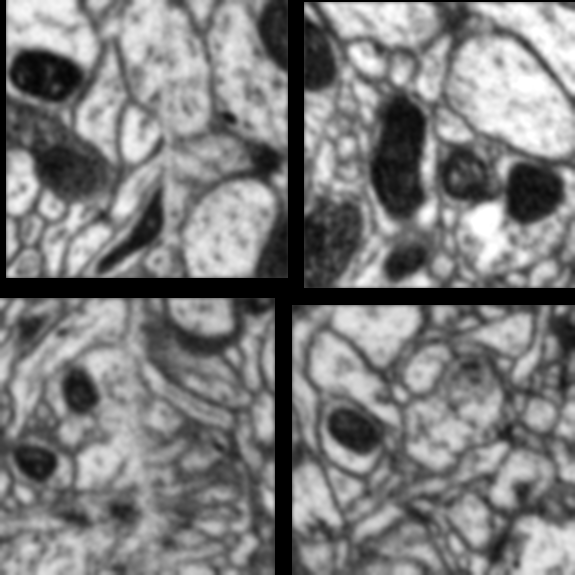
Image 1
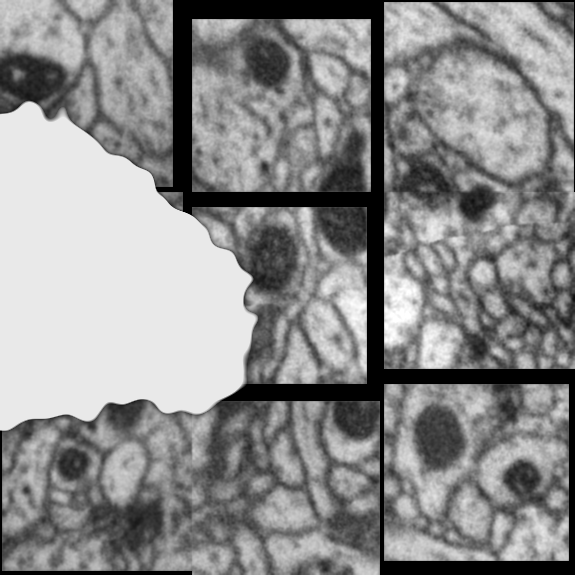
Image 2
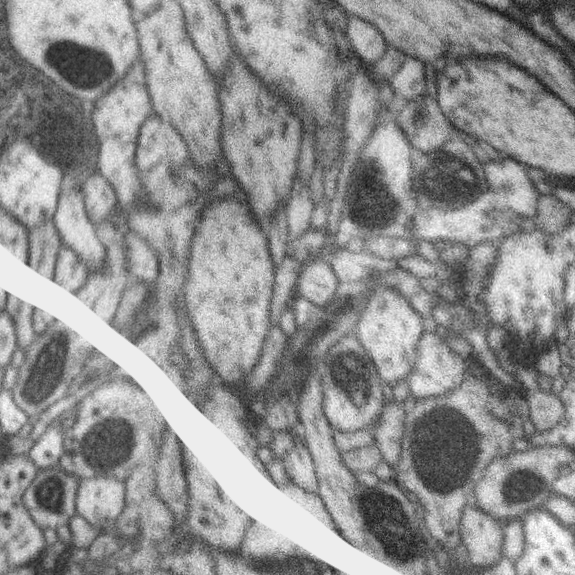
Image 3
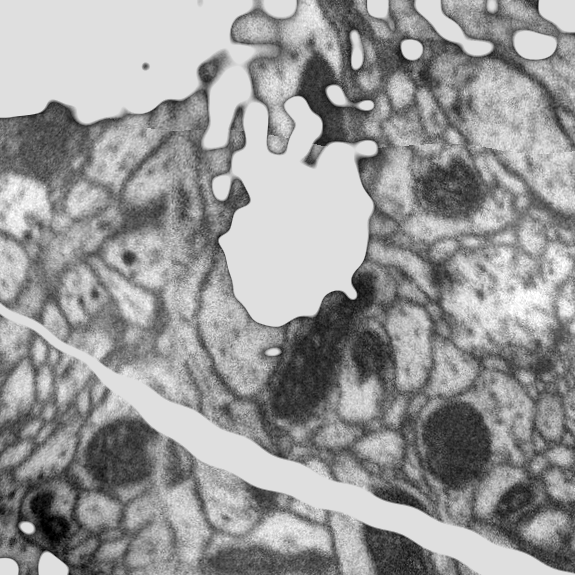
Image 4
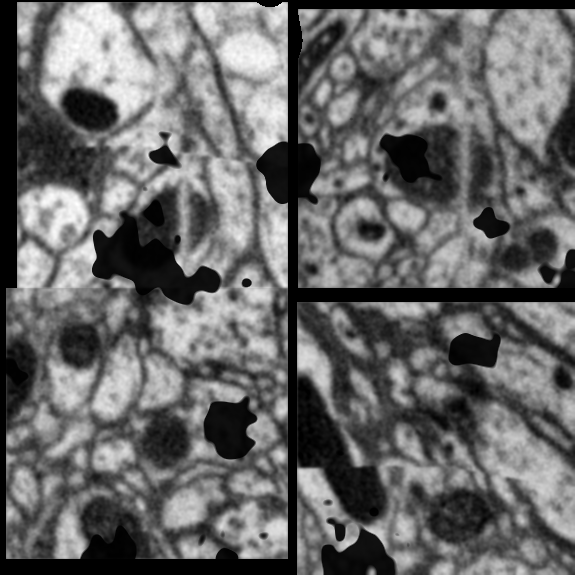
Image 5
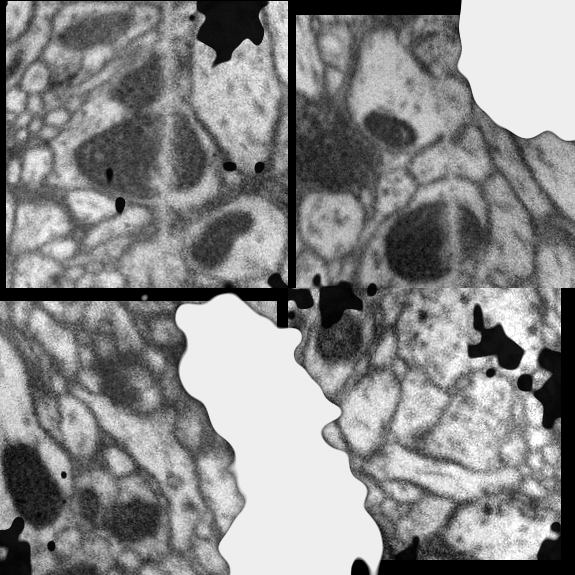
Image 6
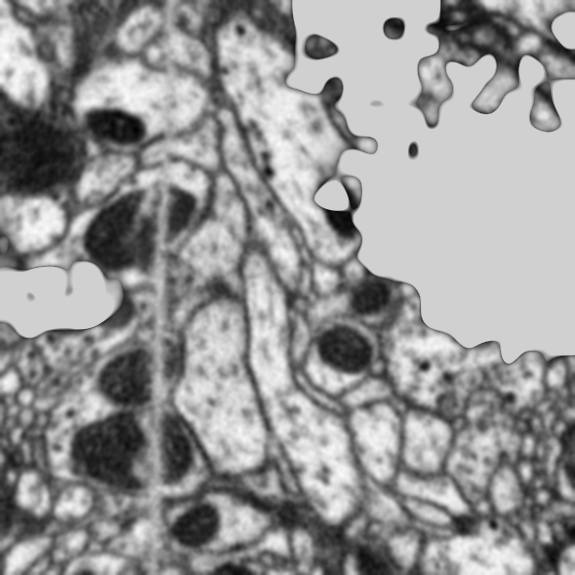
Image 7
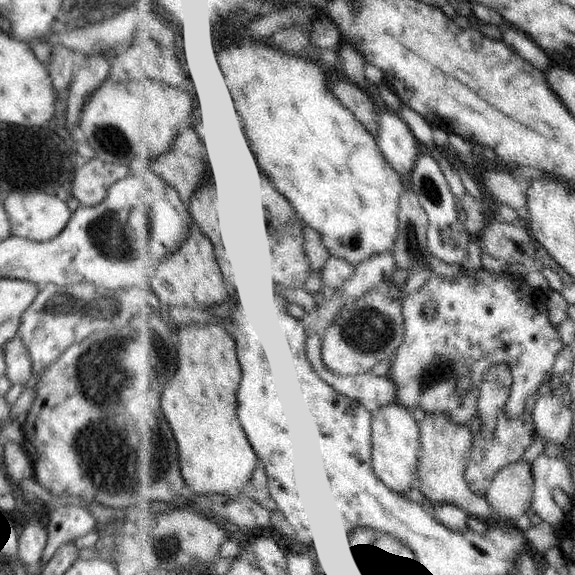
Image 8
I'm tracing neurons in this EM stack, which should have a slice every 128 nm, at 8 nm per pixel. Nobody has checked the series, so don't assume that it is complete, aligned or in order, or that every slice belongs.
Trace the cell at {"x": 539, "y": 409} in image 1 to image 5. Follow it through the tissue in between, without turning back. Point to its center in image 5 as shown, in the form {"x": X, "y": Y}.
{"x": 264, "y": 434}

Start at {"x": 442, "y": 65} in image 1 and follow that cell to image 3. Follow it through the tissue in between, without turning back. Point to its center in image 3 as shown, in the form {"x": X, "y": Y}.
{"x": 412, "y": 84}

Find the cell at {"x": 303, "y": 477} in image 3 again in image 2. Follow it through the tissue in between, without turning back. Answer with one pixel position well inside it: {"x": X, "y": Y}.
{"x": 287, "y": 464}

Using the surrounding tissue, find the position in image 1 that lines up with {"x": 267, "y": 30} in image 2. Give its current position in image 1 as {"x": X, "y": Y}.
{"x": 308, "y": 28}

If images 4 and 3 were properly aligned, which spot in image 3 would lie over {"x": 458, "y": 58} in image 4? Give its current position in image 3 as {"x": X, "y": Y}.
{"x": 466, "y": 73}

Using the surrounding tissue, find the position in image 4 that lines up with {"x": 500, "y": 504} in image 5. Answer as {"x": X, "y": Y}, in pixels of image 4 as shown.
{"x": 490, "y": 186}

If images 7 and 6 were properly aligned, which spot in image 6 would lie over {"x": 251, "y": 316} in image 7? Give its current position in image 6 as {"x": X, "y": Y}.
{"x": 269, "y": 23}

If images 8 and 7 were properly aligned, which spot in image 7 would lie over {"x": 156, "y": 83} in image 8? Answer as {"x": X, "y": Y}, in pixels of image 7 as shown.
{"x": 184, "y": 79}

